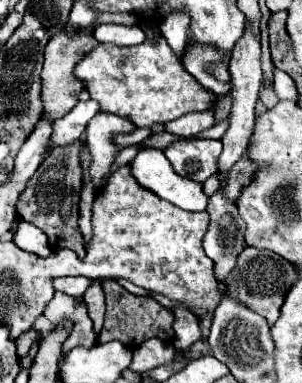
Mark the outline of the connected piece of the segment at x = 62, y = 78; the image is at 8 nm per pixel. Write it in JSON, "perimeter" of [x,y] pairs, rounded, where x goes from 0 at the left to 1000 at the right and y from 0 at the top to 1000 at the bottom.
{"perimeter":[[[308,76],[301,81],[262,81],[255,91],[189,86],[182,97],[162,102],[162,112],[149,123],[149,164],[142,164],[142,185],[136,185],[136,264],[142,264],[142,295],[136,295],[136,305],[142,311],[182,316],[182,311],[209,305],[215,295],[228,295],[235,279],[255,269],[255,248],[275,238],[275,222],[242,196],[242,175],[315,117],[321,117],[321,107],[308,97]]]}

